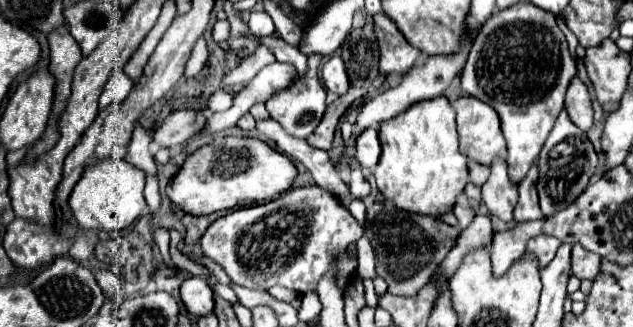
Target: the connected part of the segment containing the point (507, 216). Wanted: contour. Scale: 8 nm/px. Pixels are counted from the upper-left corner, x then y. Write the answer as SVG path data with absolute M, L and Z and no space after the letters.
M496 158L490 168L492 168L492 174L490 174L488 182L482 186L482 200L488 206L492 216L500 218L506 224L514 222L512 210L516 208L518 188L508 180L504 160Z

